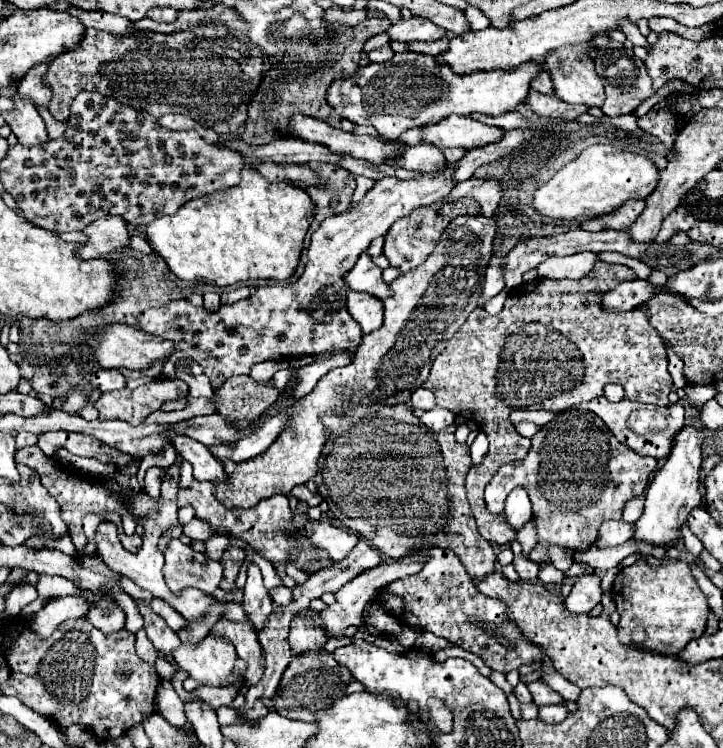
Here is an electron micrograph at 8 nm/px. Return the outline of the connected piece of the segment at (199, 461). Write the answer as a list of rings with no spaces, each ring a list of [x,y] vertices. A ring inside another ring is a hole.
[[[175,431],[167,433],[167,439],[173,443],[177,453],[183,455],[185,461],[193,465],[193,476],[198,481],[223,482],[226,481],[223,466],[211,455],[207,446]]]

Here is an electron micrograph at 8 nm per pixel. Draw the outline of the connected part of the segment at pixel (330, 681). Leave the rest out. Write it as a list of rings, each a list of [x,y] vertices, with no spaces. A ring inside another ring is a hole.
[[[325,649],[293,655],[277,689],[277,697],[283,699],[283,707],[279,707],[279,713],[301,721],[313,721],[313,713],[317,709],[327,709],[337,699],[341,699],[351,681],[353,681],[353,675],[349,673],[349,669],[345,665],[339,665],[333,659],[333,655]]]

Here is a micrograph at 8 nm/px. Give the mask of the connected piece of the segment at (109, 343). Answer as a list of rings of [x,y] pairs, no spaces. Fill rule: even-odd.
[[[113,325],[101,335],[95,359],[105,369],[147,369],[155,361],[167,361],[175,343],[153,337],[129,325]]]

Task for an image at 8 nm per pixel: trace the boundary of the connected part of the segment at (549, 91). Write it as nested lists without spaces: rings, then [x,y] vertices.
[[[541,71],[541,73],[533,79],[531,89],[539,91],[539,93],[543,93],[543,95],[553,95],[553,83],[551,83],[551,79],[549,79],[549,73],[547,73],[547,71]]]

